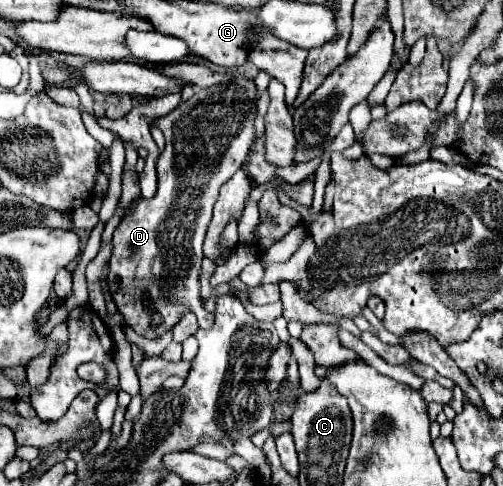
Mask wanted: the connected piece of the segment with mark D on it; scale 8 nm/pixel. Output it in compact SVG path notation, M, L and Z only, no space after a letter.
M240 79L236 83L214 85L200 89L188 101L182 101L172 113L160 117L154 125L162 129L166 137L166 149L158 157L158 191L152 199L138 199L134 207L122 217L112 239L110 275L108 287L114 295L118 311L126 317L126 323L144 337L158 337L164 333L164 303L176 303L172 309L192 309L200 327L212 327L212 313L200 305L200 263L202 243L208 223L212 219L212 207L218 197L218 189L228 181L246 161L254 139L256 107L252 107L252 79Z

